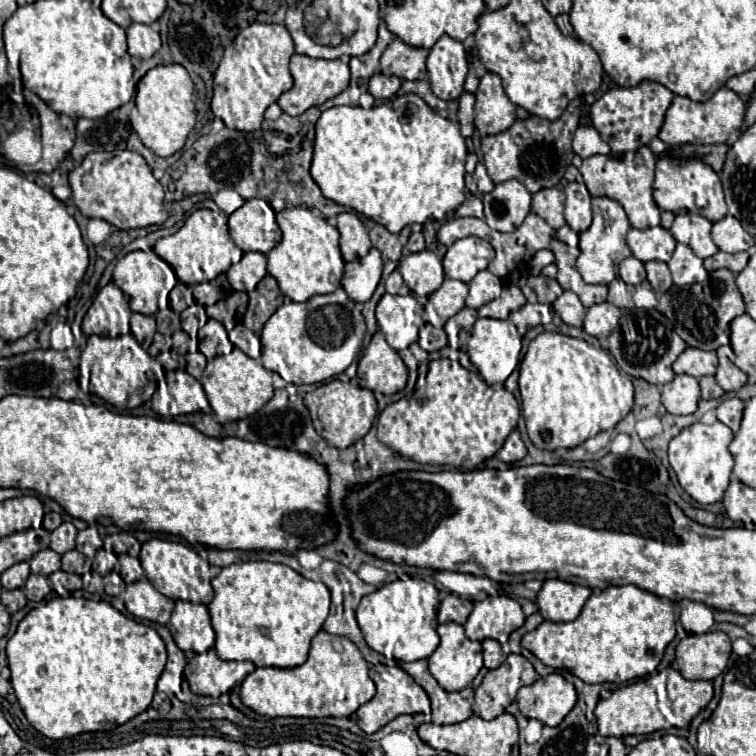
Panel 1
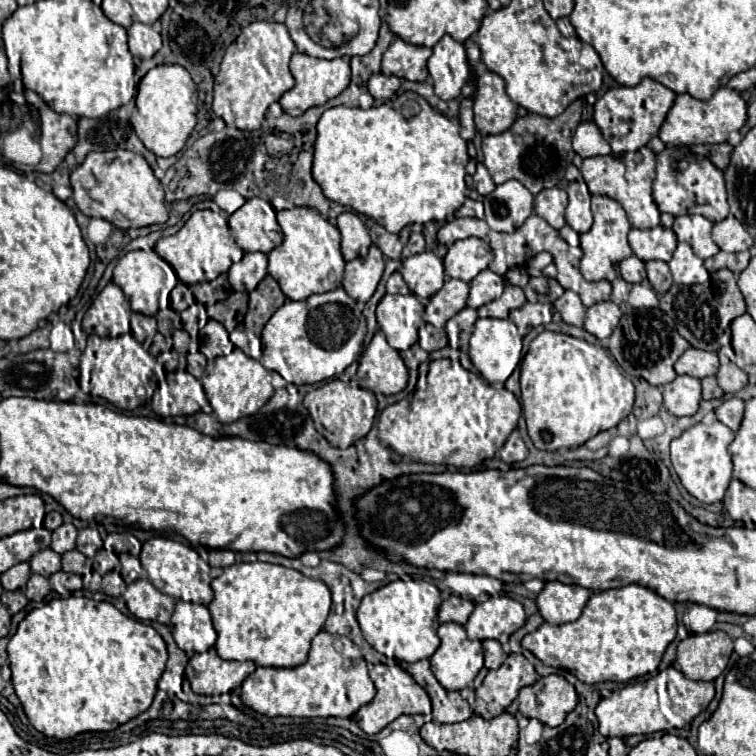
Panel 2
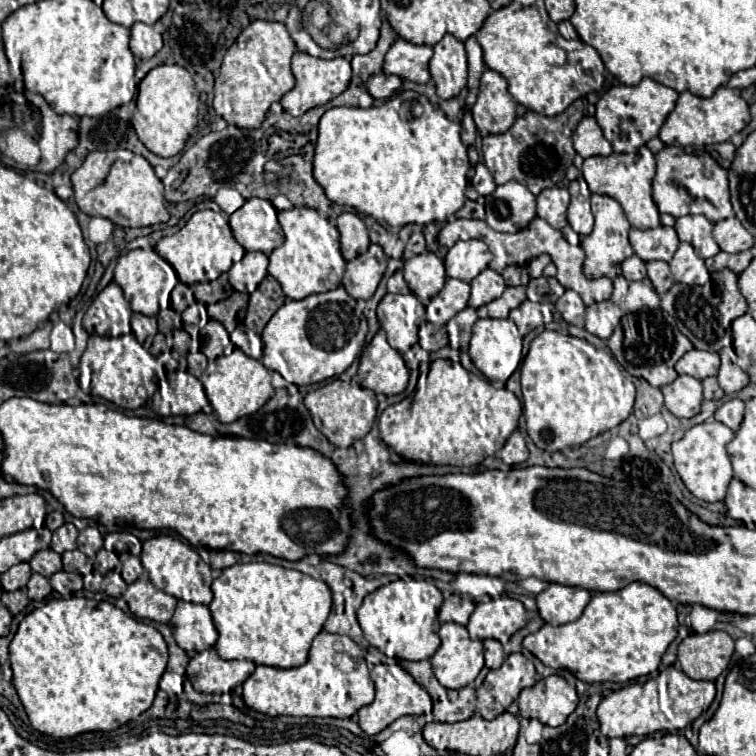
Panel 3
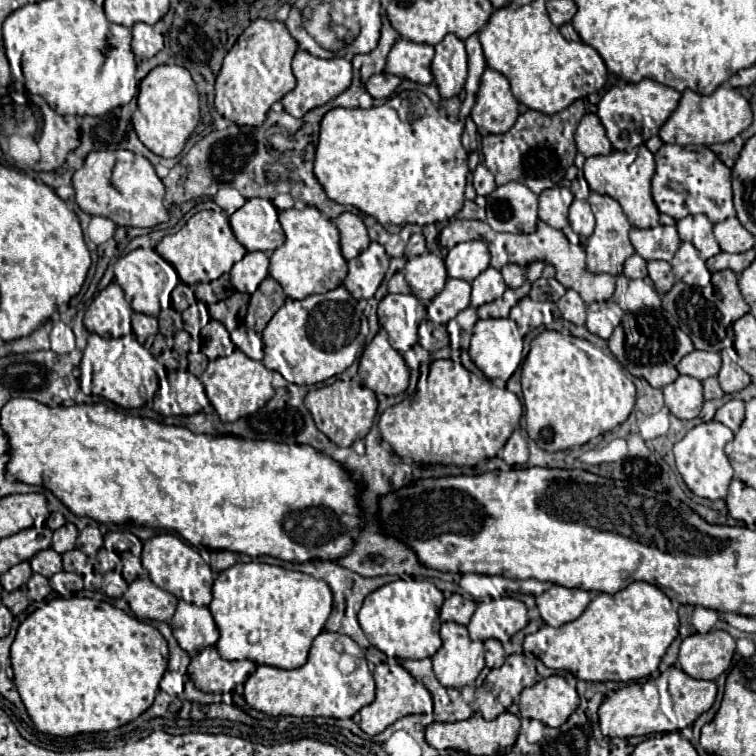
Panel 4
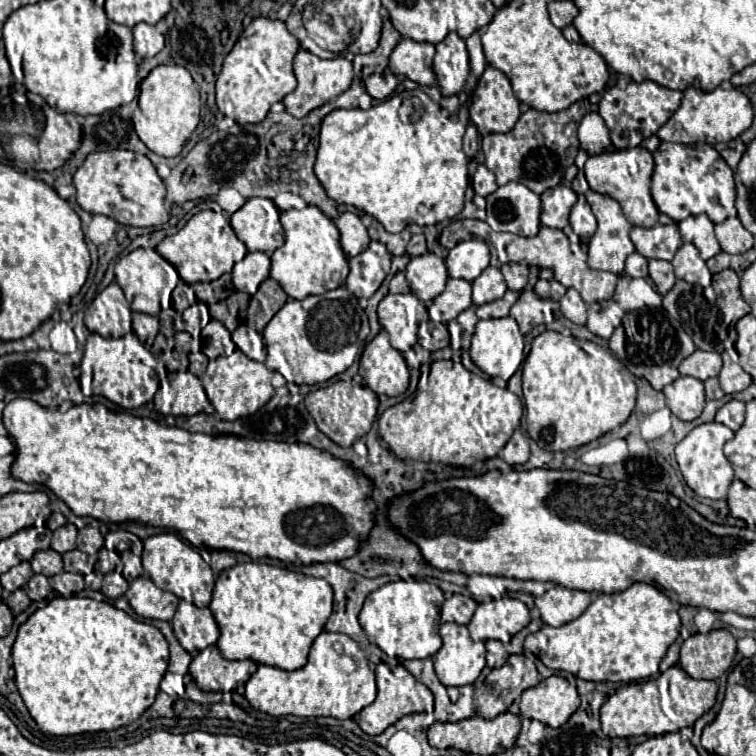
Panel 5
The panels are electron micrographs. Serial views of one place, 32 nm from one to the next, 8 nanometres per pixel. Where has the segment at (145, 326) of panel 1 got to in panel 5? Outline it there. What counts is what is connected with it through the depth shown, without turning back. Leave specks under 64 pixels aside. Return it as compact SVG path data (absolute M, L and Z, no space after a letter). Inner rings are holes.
M134 314L132 316L132 328L140 342L144 346L150 346L152 340L158 334L158 318L156 316L146 316L146 314Z

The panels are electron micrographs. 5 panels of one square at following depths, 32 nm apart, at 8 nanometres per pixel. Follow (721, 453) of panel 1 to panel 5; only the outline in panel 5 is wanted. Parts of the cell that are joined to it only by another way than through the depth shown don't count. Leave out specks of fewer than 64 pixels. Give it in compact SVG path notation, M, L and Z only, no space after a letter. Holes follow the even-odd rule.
M708 422L708 424L700 424L696 426L678 446L676 446L676 460L680 466L680 472L686 480L686 484L702 498L726 498L728 486L732 484L734 478L734 470L730 466L730 462L724 456L724 444L728 440L734 438L734 432L718 422Z

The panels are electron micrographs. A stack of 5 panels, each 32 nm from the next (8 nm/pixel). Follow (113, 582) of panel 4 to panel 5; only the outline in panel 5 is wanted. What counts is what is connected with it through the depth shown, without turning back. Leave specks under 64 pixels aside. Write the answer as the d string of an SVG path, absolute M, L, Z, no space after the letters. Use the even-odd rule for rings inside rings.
M108 574L108 578L104 578L102 582L102 592L108 596L108 598L118 598L126 592L128 584L124 578L120 578L120 574Z

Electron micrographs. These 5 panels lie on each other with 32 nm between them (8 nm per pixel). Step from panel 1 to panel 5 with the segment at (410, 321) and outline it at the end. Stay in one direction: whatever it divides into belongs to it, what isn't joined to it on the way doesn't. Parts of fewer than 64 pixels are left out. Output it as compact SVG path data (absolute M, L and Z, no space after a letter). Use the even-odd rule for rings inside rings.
M388 294L378 306L382 328L390 334L390 344L406 352L418 342L418 308L420 300L414 294Z

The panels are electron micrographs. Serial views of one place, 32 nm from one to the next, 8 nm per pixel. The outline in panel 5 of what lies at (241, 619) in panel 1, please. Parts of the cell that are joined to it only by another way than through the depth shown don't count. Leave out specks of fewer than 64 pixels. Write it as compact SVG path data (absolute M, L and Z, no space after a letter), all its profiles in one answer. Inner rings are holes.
M236 564L224 570L214 586L210 610L220 626L216 646L226 660L252 660L256 664L276 666L282 670L298 670L306 664L314 638L324 630L332 614L332 586L322 578L312 578L302 572L292 572L270 564Z

